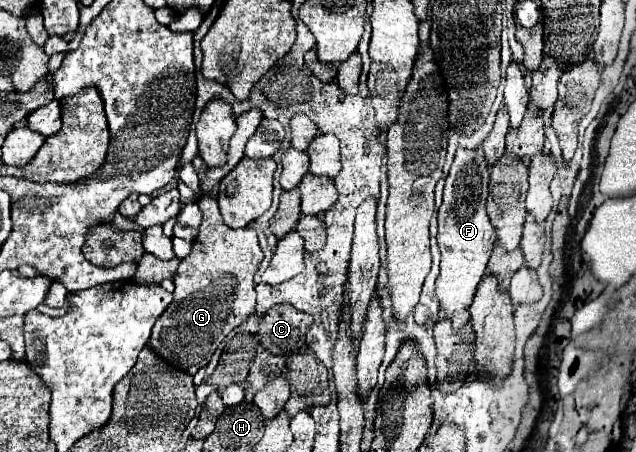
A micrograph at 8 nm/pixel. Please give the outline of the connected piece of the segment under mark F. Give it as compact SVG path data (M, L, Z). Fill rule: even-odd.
M459 148L451 164L449 176L445 178L443 204L439 206L437 212L439 214L437 244L441 250L441 272L435 282L435 298L445 316L451 318L451 324L455 328L463 328L469 322L469 306L473 302L477 284L483 278L487 260L497 240L495 228L491 226L485 212L485 200L489 194L487 184L489 184L489 168L483 158L483 150Z

